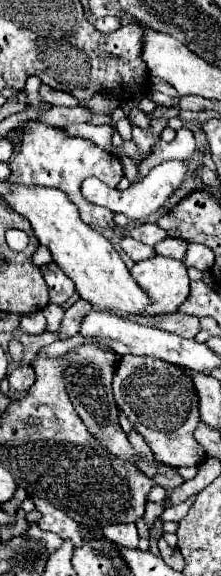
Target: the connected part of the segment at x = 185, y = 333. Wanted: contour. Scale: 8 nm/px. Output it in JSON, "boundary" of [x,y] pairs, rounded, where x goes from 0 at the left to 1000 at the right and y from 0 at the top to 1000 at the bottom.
{"boundary":[[[810,540],[719,547],[692,568],[729,571],[729,575],[792,578],[792,582],[837,585],[837,589],[873,589],[873,585],[900,578],[900,571],[910,571],[910,564],[900,564],[900,550],[828,547],[828,543],[810,543]]]}

